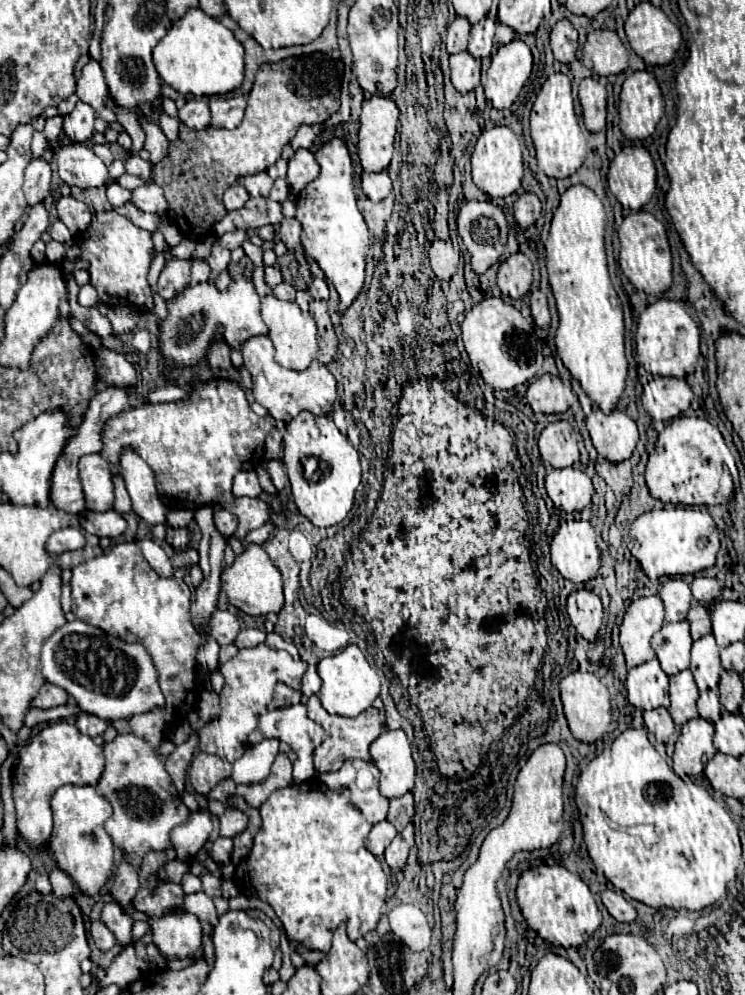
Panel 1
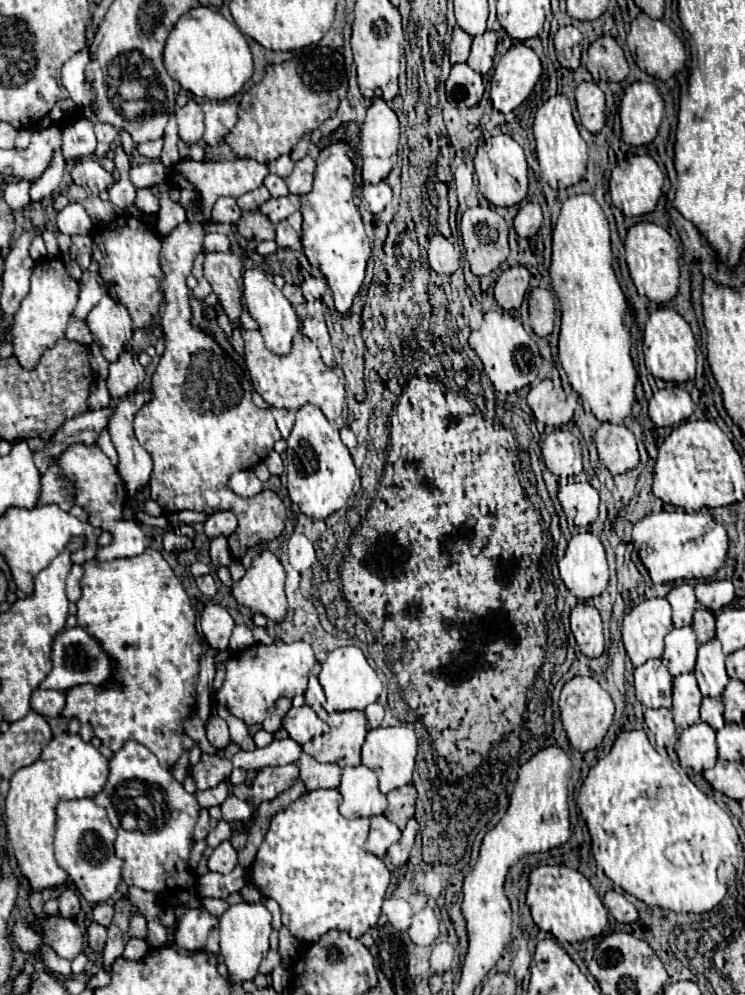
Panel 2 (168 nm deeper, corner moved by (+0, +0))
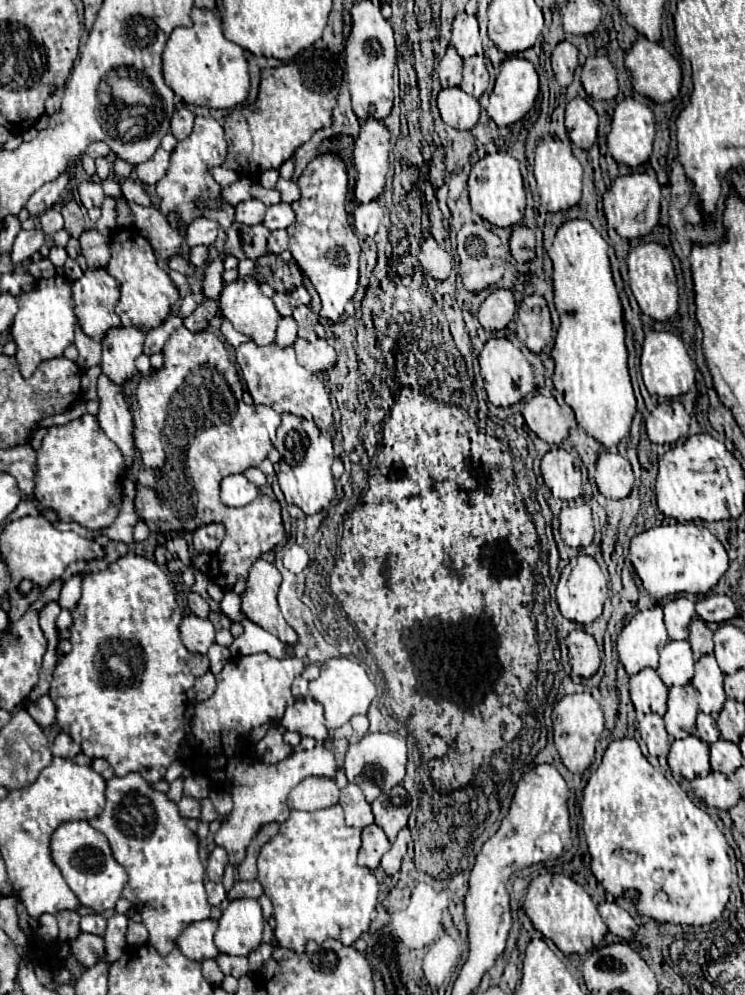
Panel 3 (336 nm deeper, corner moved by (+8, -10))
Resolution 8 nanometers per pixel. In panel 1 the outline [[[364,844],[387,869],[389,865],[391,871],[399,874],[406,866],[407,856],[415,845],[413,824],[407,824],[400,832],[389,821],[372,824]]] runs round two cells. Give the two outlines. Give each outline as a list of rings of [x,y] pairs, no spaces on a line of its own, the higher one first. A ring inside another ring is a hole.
[[[389,821],[372,824],[372,829],[364,840],[365,847],[375,855],[375,858],[384,863],[385,848],[395,839],[397,829]]]
[[[412,823],[405,826],[405,829],[397,832],[395,839],[385,848],[384,851],[384,865],[391,867],[391,871],[401,873],[406,866],[407,856],[411,848],[415,845],[414,827]]]

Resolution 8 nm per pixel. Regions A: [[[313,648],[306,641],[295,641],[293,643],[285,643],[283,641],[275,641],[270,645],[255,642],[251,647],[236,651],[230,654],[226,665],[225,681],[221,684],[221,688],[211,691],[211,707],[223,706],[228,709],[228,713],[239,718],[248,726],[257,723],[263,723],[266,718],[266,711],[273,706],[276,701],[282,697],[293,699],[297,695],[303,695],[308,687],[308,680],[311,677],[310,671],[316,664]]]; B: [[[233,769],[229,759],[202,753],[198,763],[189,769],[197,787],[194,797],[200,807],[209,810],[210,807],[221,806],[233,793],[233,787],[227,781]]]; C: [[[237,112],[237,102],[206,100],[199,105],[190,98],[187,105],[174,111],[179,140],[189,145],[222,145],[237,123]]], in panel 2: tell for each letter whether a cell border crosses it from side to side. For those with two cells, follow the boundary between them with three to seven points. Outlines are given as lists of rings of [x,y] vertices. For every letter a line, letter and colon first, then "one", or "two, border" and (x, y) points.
A: one
B: two, border (226, 781), (221, 781), (211, 788), (197, 790)
C: two, border (201, 105), (203, 112), (203, 131), (200, 134), (201, 142)

